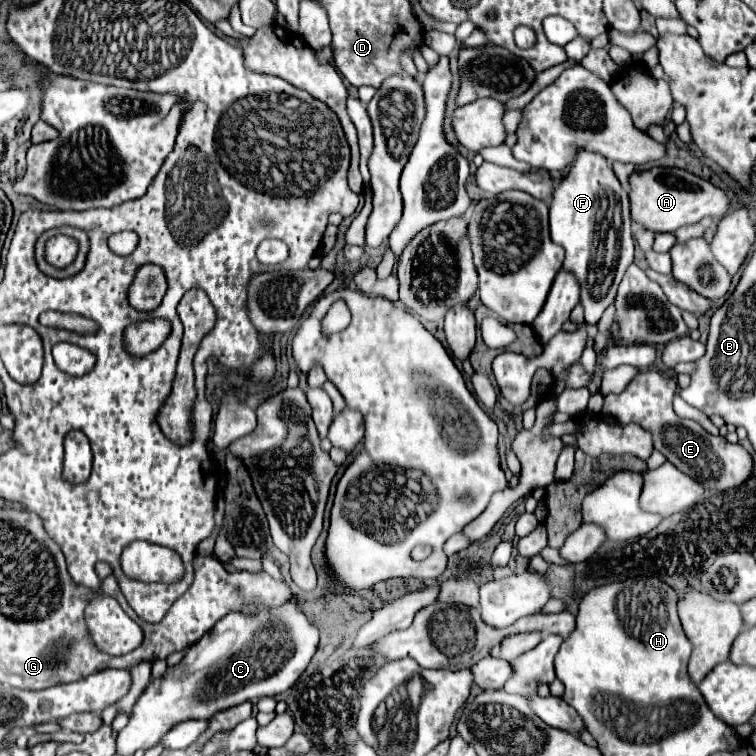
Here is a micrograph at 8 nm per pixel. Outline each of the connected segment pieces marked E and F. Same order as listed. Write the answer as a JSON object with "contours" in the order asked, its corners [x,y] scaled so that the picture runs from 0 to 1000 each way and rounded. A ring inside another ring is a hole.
{"contours":[[[[853,489],[832,508],[829,516],[821,521],[806,521],[806,548],[821,563],[843,561],[861,571],[864,593],[872,595],[901,624],[925,638],[933,638],[933,646],[964,648],[978,643],[983,635],[988,635],[996,619],[991,598],[978,587],[964,587],[956,577],[938,574],[919,556],[898,553],[888,537],[893,516],[896,505],[890,500],[882,500],[866,489]]],[[[766,201],[750,235],[731,257],[726,270],[726,296],[729,317],[747,328],[745,357],[755,360],[769,378],[766,399],[774,410],[774,426],[790,429],[795,415],[813,399],[816,378],[837,347],[832,259],[821,249],[803,212],[779,201]]]]}

